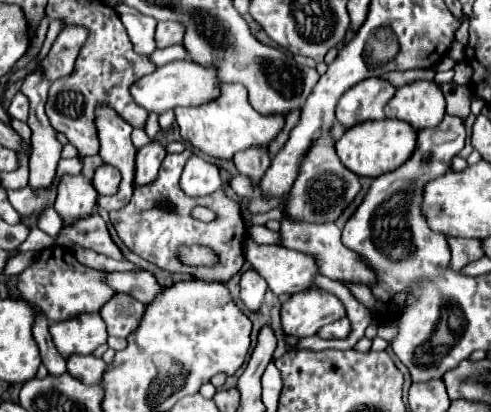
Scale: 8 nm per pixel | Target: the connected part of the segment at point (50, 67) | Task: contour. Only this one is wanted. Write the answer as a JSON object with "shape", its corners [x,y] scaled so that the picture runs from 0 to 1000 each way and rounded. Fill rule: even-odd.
{"shape":[[[138,58],[118,92],[110,97],[102,126],[94,131],[94,141],[86,146],[90,160],[90,184],[102,194],[126,189],[147,180],[151,170],[151,150],[155,136],[163,126],[163,117],[171,112],[175,92],[179,92],[179,73],[175,63],[155,63],[155,58]]]}

